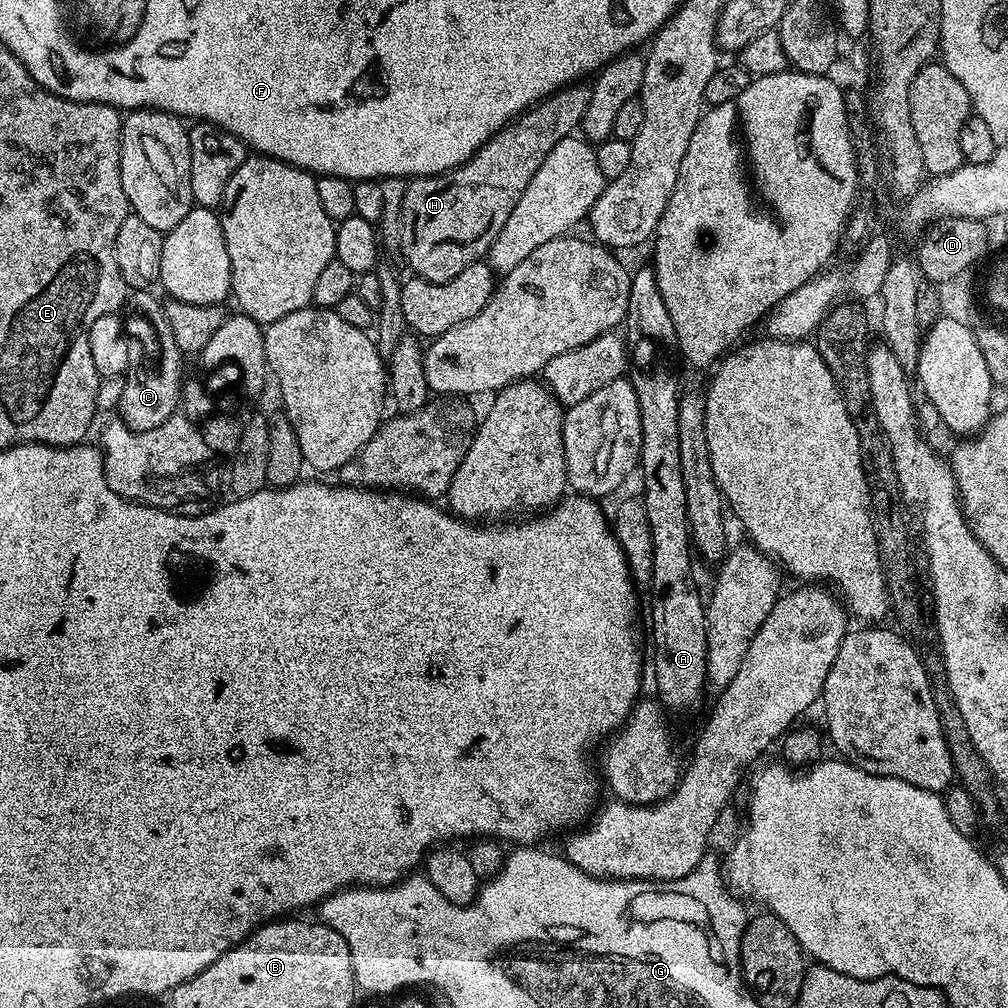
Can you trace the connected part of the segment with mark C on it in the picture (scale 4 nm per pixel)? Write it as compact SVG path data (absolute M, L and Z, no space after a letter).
M159 303L149 306L148 320L152 323L153 330L160 335L156 340L157 346L160 347L156 368L143 368L139 362L133 363L123 381L124 389L120 392L119 419L123 420L127 428L133 428L136 432L154 430L162 426L162 422L177 415L178 405L182 400L182 377L185 375L184 368L180 365L180 359L182 359L180 347L178 342L174 342L174 334L164 320L164 309Z

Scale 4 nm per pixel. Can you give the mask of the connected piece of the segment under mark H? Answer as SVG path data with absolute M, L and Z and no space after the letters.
M569 86L553 92L547 100L540 101L515 122L495 132L492 139L486 141L464 164L436 176L413 179L403 189L398 238L404 247L405 262L416 271L413 273L419 279L441 284L462 274L466 266L481 263L489 255L493 242L547 154L557 146L560 139L573 135L579 129L582 114L586 114L592 97L591 87L580 87L584 86Z

